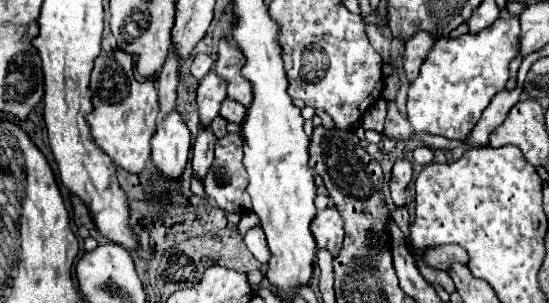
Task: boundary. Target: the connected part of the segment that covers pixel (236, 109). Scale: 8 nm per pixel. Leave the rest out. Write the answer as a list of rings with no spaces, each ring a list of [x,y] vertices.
[[[226,98],[224,104],[222,104],[222,110],[220,110],[220,116],[222,116],[226,122],[240,124],[240,122],[244,120],[244,112],[246,112],[246,108],[244,108],[242,104],[236,104],[236,100]]]

